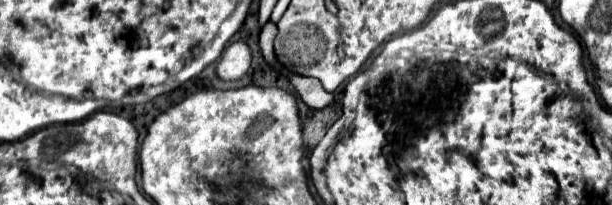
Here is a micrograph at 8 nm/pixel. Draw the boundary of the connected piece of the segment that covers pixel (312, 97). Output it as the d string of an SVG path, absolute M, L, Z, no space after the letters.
M301 76L299 80L291 80L291 84L295 86L301 100L311 108L319 110L319 108L325 108L325 106L329 106L333 102L333 94L327 92L323 88L323 84L319 84L319 80L315 80L315 78Z

